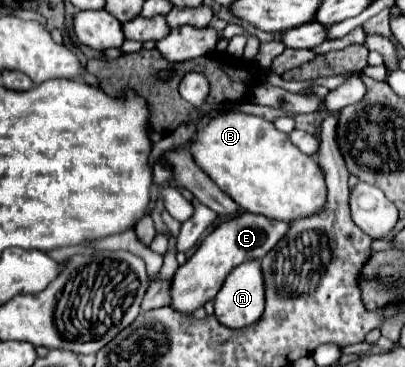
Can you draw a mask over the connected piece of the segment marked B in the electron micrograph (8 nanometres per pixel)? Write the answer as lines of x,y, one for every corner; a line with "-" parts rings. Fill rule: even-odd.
223,111
197,131
189,153
199,169
243,211
281,221
295,221
317,213
325,205
327,191
321,167
313,157
301,155
301,151
289,143
289,137
263,117
243,111

